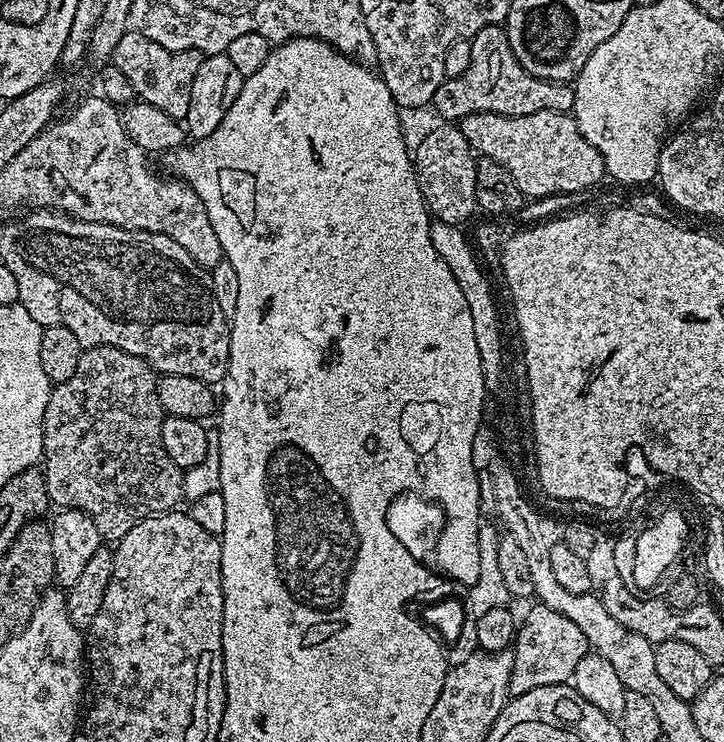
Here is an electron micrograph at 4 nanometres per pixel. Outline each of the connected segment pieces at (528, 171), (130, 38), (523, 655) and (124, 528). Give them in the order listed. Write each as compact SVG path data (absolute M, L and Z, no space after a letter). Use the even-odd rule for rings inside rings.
M538 110L538 114L521 116L483 112L462 118L458 127L477 157L494 158L498 166L510 170L510 178L518 182L518 190L522 190L525 198L584 192L600 179L605 179L604 157L590 146L590 142L586 142L578 130L575 115L567 112Z
M128 31L114 46L111 63L126 74L130 86L134 86L137 97L146 101L150 106L158 106L162 114L170 114L170 118L187 121L190 110L190 86L194 86L194 74L198 74L198 66L202 53L198 50L166 50L166 46L158 46L158 42L150 42L142 33Z
M539 602L533 603L532 606L519 621L516 638L510 649L512 669L509 697L521 696L526 694L526 690L534 690L538 686L569 683L578 662L582 662L582 658L590 652L586 634L582 634L582 630L578 630L578 626L570 622L570 618Z
M100 344L97 348L85 348L78 358L78 367L74 369L74 375L66 378L66 382L55 385L50 394L50 402L46 402L46 414L44 415L44 458L42 471L48 499L57 509L77 508L82 510L90 518L94 518L94 526L98 526L98 534L105 541L118 542L131 528L138 526L151 516L160 516L164 512L171 512L181 502L184 495L184 472L166 454L166 446L162 446L162 422L165 418L164 407L160 405L160 399L156 393L158 373L150 367L142 358L134 354L126 354L126 350L118 350L114 346Z

